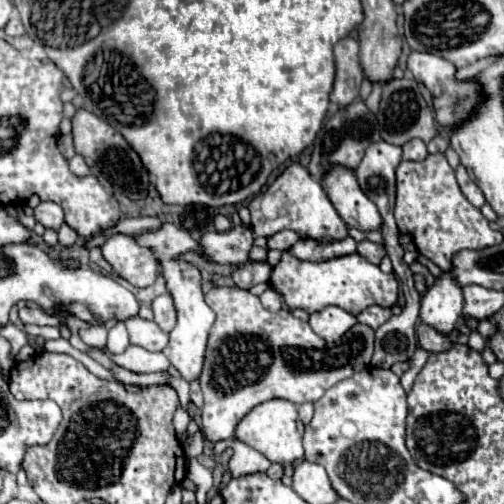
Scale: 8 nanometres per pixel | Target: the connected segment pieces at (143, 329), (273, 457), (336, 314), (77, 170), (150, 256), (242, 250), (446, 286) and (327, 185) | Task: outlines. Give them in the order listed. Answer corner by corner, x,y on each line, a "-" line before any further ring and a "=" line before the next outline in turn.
130,317
126,321
130,343
144,347
146,351
162,351
168,343
168,335
154,323
140,317
=
270,399
266,403
256,405
244,419
238,423
234,437
262,455
266,455
272,463
294,463
304,457
302,449
302,429
298,427
298,409
294,403
286,399
=
324,307
322,311
310,315
312,331
326,343
338,341
352,325
356,325
356,317
340,307
=
74,155
74,157
70,159
70,171
72,171
74,175
80,175
80,177
90,175
90,169
86,167
86,163
84,163
84,159
82,159
80,155
=
114,235
102,245
104,259
134,287
148,287
158,275
158,259
152,249
140,247
130,235
=
240,225
224,233
216,233
216,231
204,233
200,243
204,245
204,255
208,255
214,263
240,265
248,261
248,253
252,249
254,237
250,227
=
444,273
424,293
420,303
424,303
424,313
420,311
420,319
424,319
424,323
434,327
438,333
448,335
462,317
462,287
458,287
452,273
=
334,165
332,171
326,173
322,185
348,227
360,231
378,231
382,227
382,215
378,213
378,207
360,191
350,169

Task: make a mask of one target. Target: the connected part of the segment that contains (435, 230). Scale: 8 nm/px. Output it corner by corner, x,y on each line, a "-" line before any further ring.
444,153
428,155
424,161
418,161
418,163
402,161
396,169
396,181
398,181
398,189
396,189
394,217
396,217
400,233
410,235
412,241
416,243
418,251
424,257
428,257
430,261
434,261
442,271
450,269
450,259
460,249
484,249
484,247
490,247
490,245
496,245
502,241
502,233
492,231
488,221
484,219
484,215
474,205
470,205
470,201
462,195
462,191
456,183
454,169
448,165

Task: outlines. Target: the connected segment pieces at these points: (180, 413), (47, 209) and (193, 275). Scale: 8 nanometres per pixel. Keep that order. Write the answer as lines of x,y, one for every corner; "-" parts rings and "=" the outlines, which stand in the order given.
178,405
178,409
176,409
176,413
174,413
174,427
176,427
176,431
178,431
178,437
186,431
186,427
188,427
188,413
184,411
184,407
182,405
=
42,201
36,209
34,209
34,217
36,221
40,221
44,227
54,227
58,229
64,223
64,211
58,203
52,201
=
170,259
162,263
162,275
166,279
166,289
174,299
174,307
178,313
178,323
170,333
170,343
164,349
164,355
170,359
170,363
180,371
180,375
190,383
200,377
202,373
202,363
204,363
204,353
206,353
206,341
210,327
214,325
214,311
206,305
204,293
202,293
202,275
200,271
182,259

